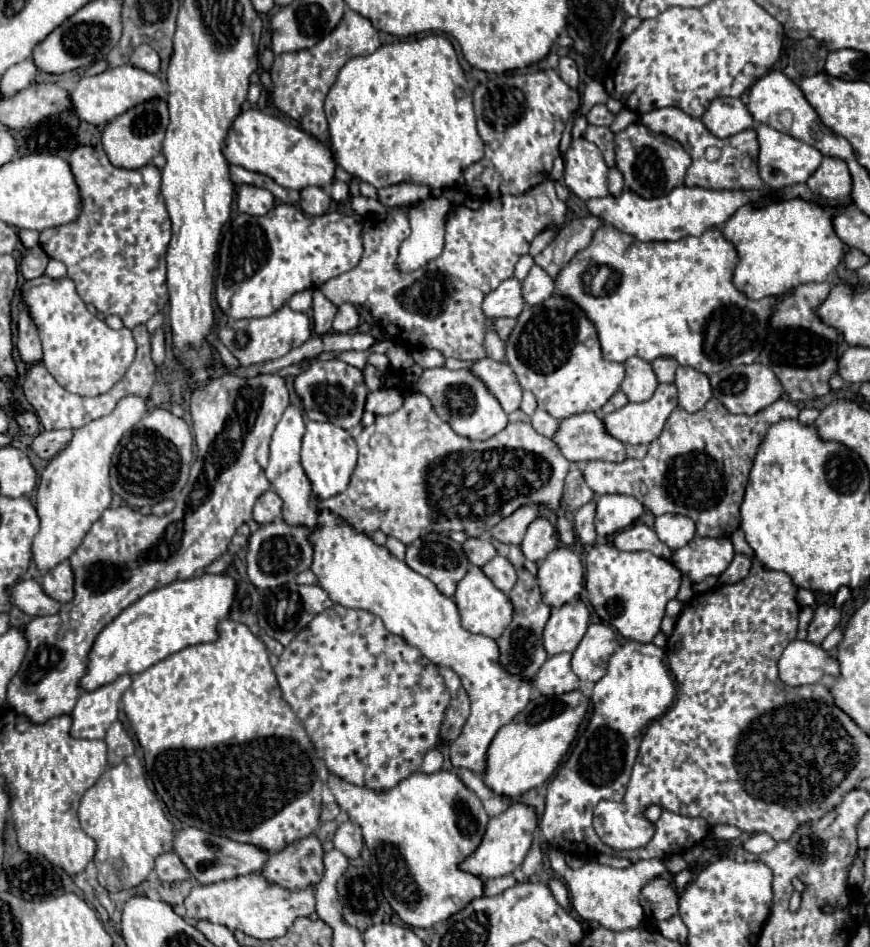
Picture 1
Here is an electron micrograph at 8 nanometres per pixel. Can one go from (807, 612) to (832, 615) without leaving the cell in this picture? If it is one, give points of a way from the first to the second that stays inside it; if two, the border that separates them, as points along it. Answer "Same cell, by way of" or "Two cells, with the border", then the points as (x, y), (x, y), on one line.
Two cells, with the border (805, 640), (805, 638), (807, 637), (808, 627), (810, 626), (812, 619), (814, 618), (814, 606)

